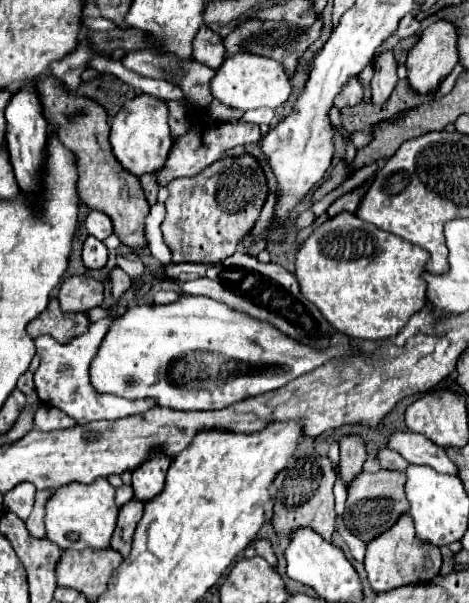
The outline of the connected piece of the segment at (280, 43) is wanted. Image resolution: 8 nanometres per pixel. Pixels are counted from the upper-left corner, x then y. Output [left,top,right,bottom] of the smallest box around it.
[225,20,323,76]

